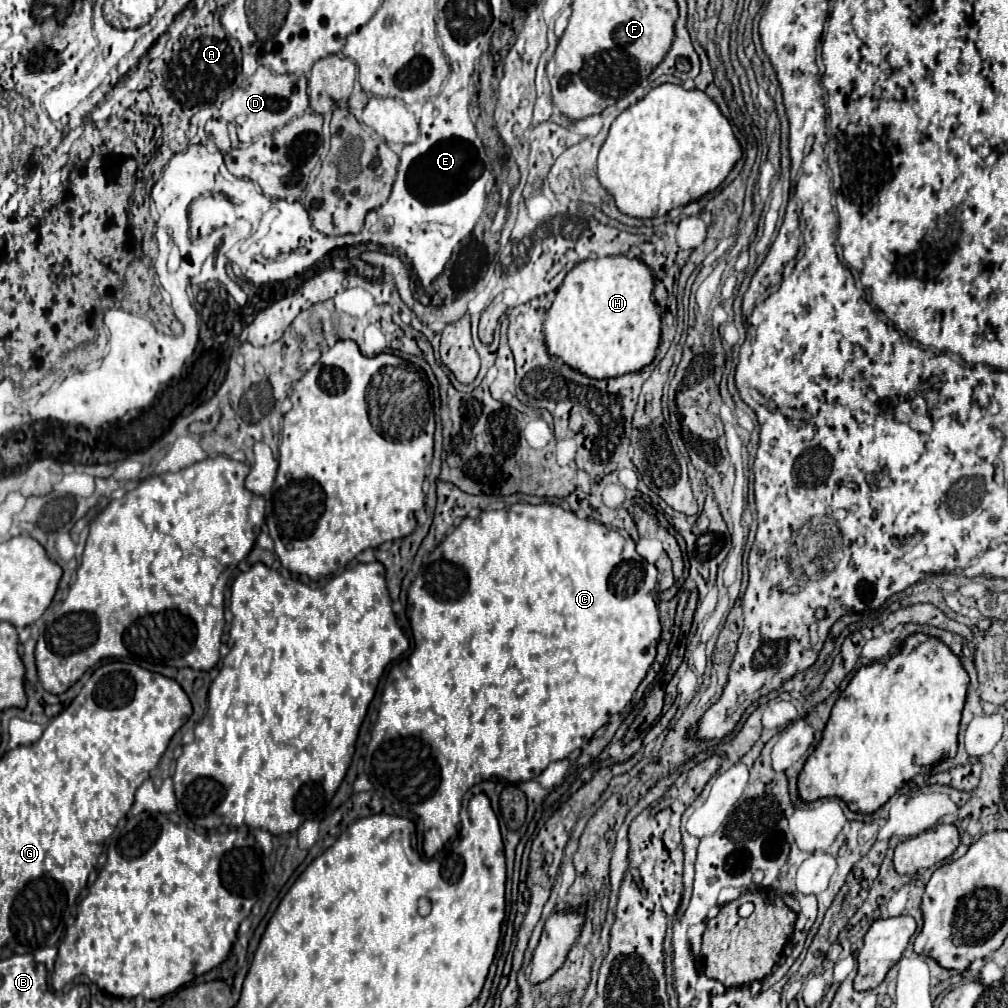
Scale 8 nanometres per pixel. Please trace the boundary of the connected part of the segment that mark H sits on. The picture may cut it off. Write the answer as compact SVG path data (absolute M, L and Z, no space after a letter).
M604 256L576 264L566 274L550 310L546 312L544 336L548 352L590 378L602 380L628 372L640 372L654 360L660 344L660 308L652 298L652 290L654 276L650 268L636 258L628 260L626 256Z

